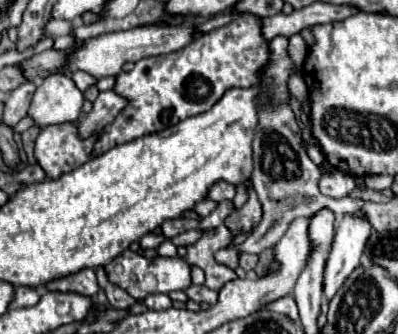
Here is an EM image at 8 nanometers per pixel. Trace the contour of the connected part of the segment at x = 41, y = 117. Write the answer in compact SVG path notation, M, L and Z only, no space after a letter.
M48 75L36 89L28 115L38 127L74 121L82 113L84 95L70 75Z

